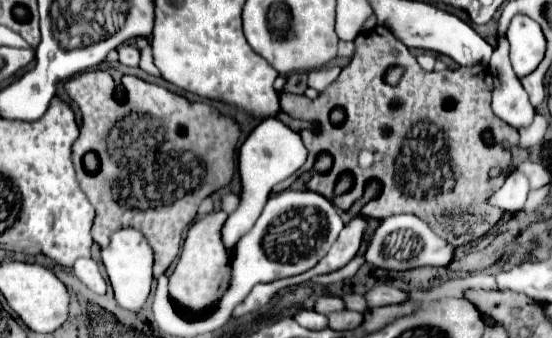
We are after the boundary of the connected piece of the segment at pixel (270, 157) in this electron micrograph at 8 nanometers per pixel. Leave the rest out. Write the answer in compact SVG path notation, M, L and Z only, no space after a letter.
M267 118L263 120L243 142L241 150L239 150L239 174L241 174L241 184L243 184L243 192L241 192L241 204L239 208L227 218L225 226L223 226L223 244L231 250L239 238L243 234L247 234L251 230L251 226L255 224L257 216L261 214L273 186L277 182L283 182L285 178L289 178L293 172L299 170L299 166L305 162L307 158L307 148L301 142L299 132L291 130L287 124L283 124L279 118Z

